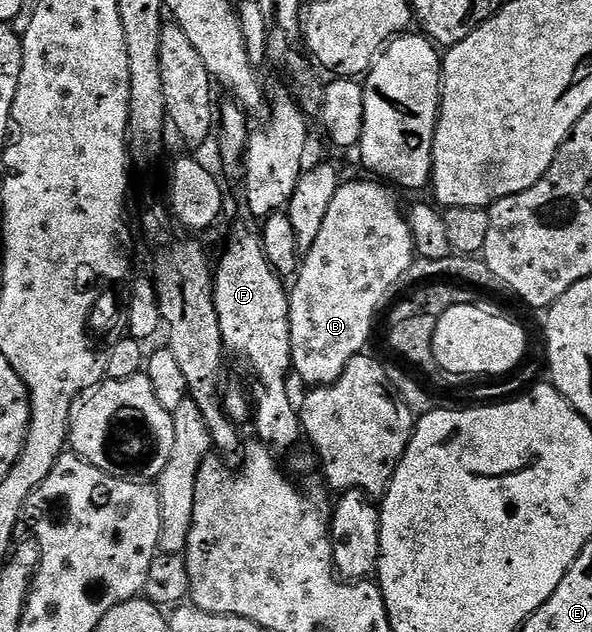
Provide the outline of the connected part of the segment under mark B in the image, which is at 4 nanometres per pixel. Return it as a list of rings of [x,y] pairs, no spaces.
[[[374,178],[371,179],[355,179],[352,183],[340,182],[337,194],[333,196],[333,201],[329,204],[329,209],[325,213],[325,222],[321,225],[317,241],[313,241],[311,248],[302,256],[301,266],[293,279],[295,284],[290,284],[289,287],[291,296],[291,312],[289,313],[289,321],[291,322],[291,366],[294,374],[296,376],[299,374],[307,382],[307,385],[326,385],[337,381],[337,377],[341,377],[341,373],[345,373],[345,365],[349,365],[349,361],[353,361],[355,355],[364,354],[366,347],[363,346],[371,339],[371,326],[375,323],[375,314],[378,313],[383,298],[394,289],[395,282],[410,269],[411,262],[416,262],[417,259],[415,237],[409,227],[404,208],[402,206],[399,208],[399,199],[394,195],[396,192],[390,186],[384,185]]]

